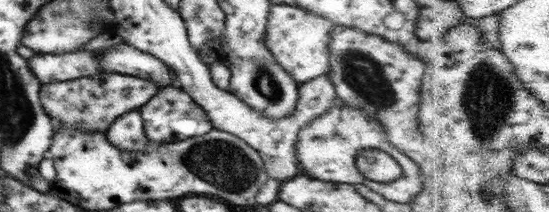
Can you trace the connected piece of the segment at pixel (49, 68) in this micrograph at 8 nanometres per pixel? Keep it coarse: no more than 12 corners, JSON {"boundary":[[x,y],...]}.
{"boundary":[[99,51],[36,54],[40,84],[101,74]]}

